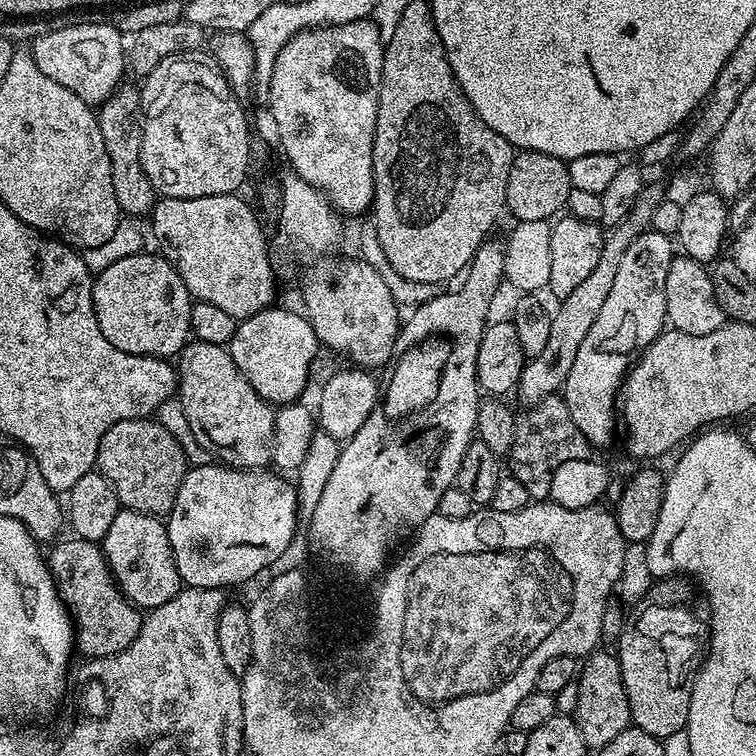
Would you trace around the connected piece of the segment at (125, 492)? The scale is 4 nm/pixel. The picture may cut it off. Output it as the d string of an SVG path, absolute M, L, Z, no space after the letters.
M155 418L114 422L98 446L96 468L114 486L121 505L135 512L163 517L172 511L190 465L182 446Z

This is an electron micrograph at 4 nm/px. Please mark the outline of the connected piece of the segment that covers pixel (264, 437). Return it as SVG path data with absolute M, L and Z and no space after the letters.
M198 339L184 345L178 357L178 398L182 402L182 410L186 410L186 422L190 422L190 430L194 430L194 438L198 438L200 445L209 449L217 461L245 470L263 469L271 461L276 416L273 405L255 392L254 387L239 372L225 345Z

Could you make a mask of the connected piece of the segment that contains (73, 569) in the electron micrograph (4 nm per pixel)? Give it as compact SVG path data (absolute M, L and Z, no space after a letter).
M61 539L51 545L52 553L49 556L47 553L46 567L52 574L68 615L72 617L75 651L87 658L113 656L126 650L126 646L138 638L144 616L141 609L129 602L124 597L124 591L116 585L103 547L95 540L71 539Z

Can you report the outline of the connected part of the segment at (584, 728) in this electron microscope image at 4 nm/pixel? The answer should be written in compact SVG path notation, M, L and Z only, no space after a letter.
M603 650L591 653L579 665L575 685L578 690L578 702L574 719L584 739L584 745L589 750L606 746L606 742L610 742L610 738L618 738L618 734L622 734L622 730L630 727L632 715L630 706L626 702L626 686L622 686L620 661L613 653L612 656Z

